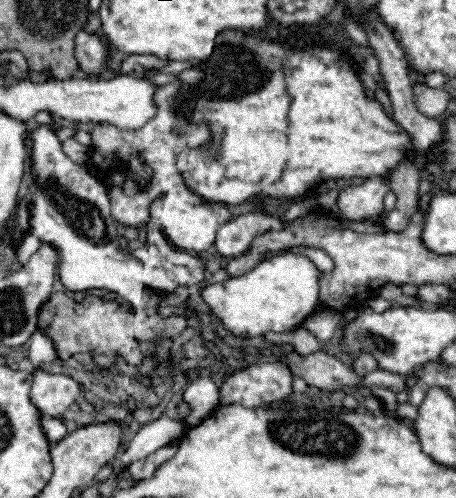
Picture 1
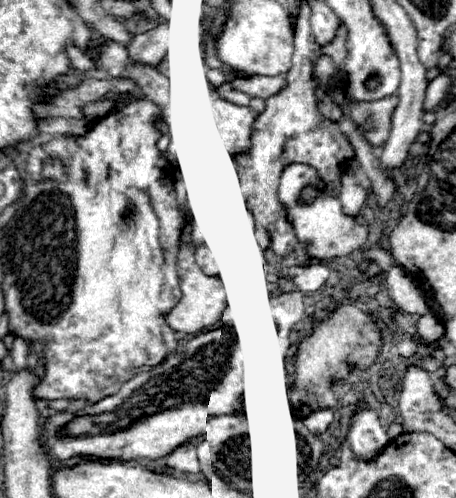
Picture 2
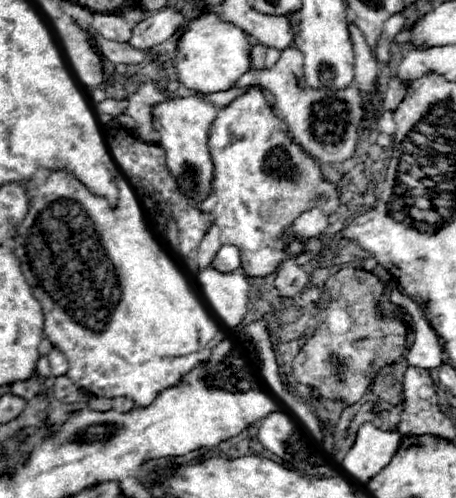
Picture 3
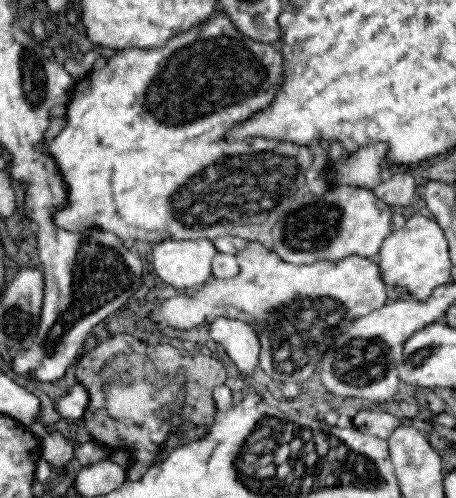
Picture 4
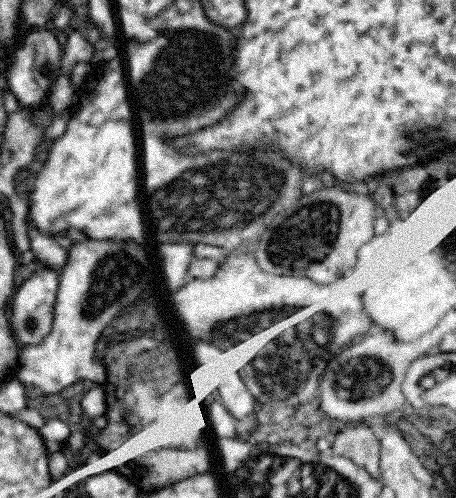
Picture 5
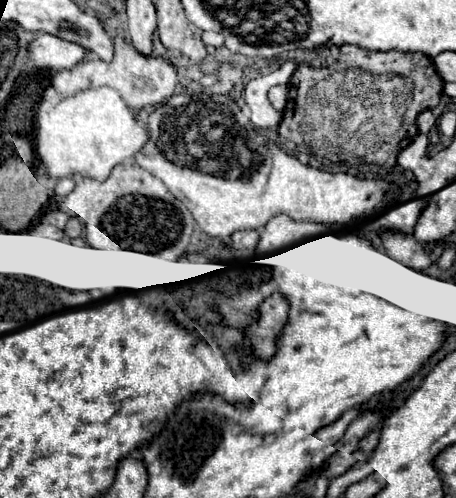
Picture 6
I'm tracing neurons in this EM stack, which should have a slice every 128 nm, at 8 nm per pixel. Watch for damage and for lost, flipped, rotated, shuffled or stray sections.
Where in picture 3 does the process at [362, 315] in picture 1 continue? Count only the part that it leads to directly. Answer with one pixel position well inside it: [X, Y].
[319, 29]

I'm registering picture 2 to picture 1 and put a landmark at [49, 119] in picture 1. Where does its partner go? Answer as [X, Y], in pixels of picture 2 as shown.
[50, 422]

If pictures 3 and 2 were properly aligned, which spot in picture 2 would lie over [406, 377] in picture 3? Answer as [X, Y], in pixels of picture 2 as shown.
[413, 380]

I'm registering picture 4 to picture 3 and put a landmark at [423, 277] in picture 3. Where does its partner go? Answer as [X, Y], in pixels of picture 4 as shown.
[202, 452]

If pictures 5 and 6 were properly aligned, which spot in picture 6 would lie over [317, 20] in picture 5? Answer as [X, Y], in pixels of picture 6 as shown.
[47, 423]

